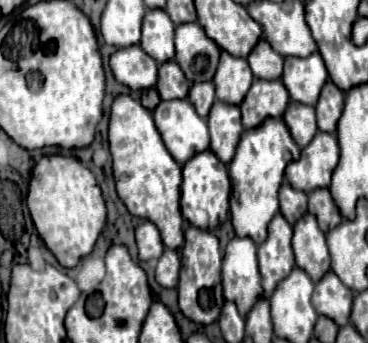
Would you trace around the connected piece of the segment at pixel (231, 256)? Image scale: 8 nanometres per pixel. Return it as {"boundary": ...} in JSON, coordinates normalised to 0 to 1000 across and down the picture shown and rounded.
{"boundary":[[[630,694],[603,758],[609,869],[647,892],[668,921],[690,880],[717,857],[696,758],[696,711],[679,694]]]}

